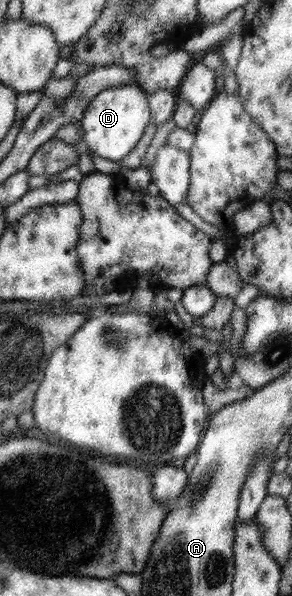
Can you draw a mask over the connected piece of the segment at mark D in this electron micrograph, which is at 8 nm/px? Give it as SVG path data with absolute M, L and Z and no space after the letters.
M124 84L106 88L96 94L86 106L79 120L83 138L88 148L111 161L120 161L127 156L151 123L148 95L136 84Z

